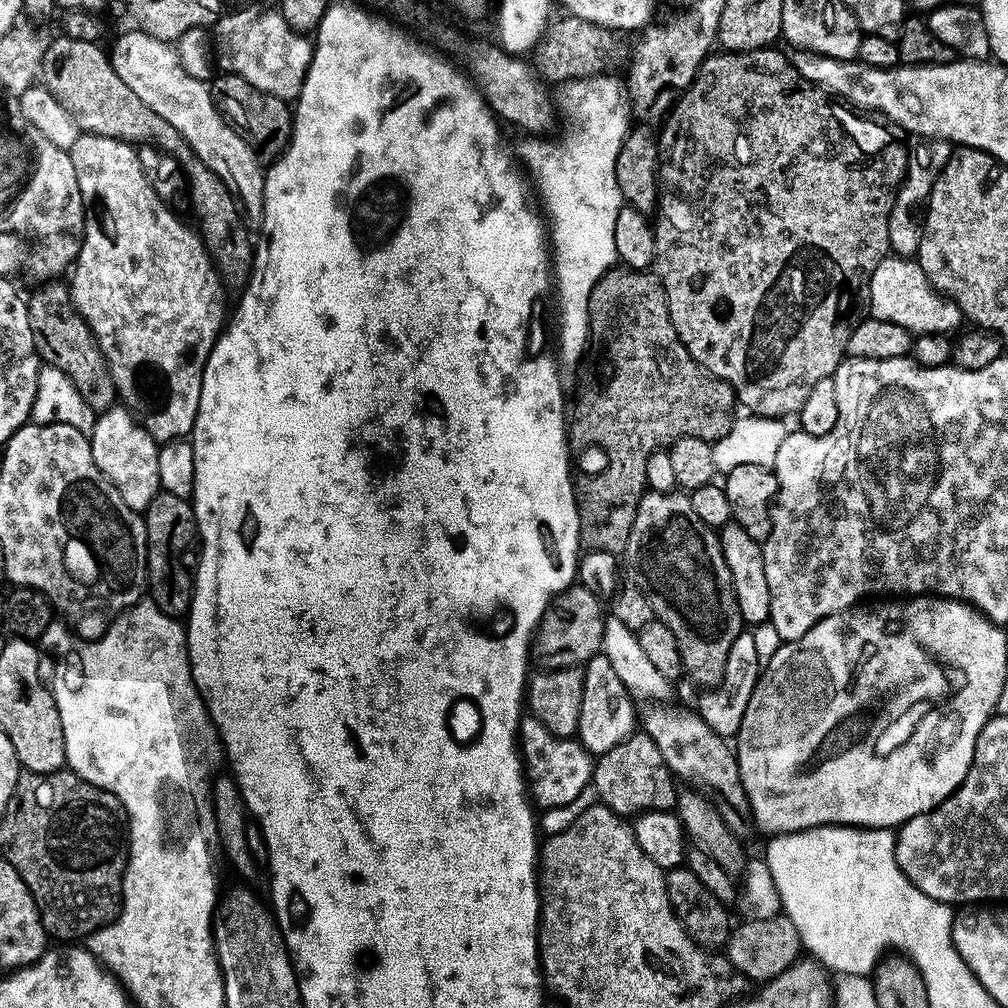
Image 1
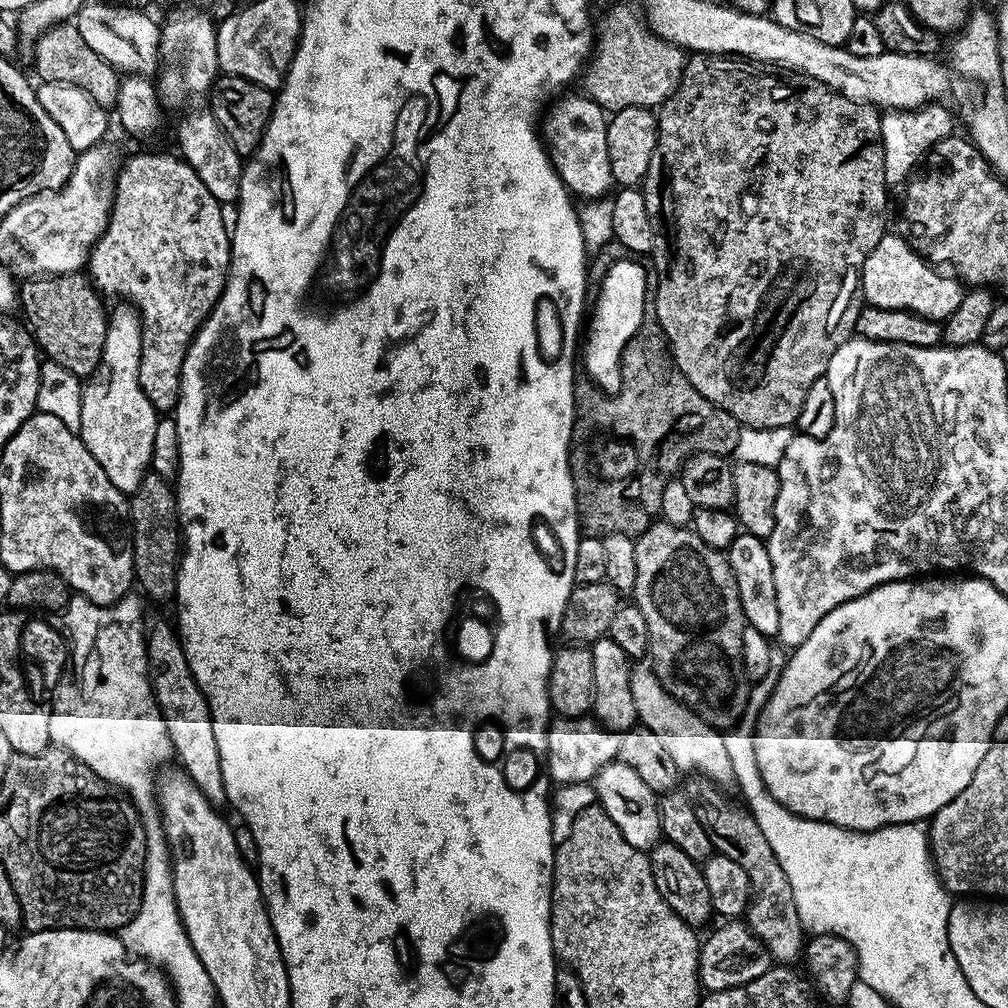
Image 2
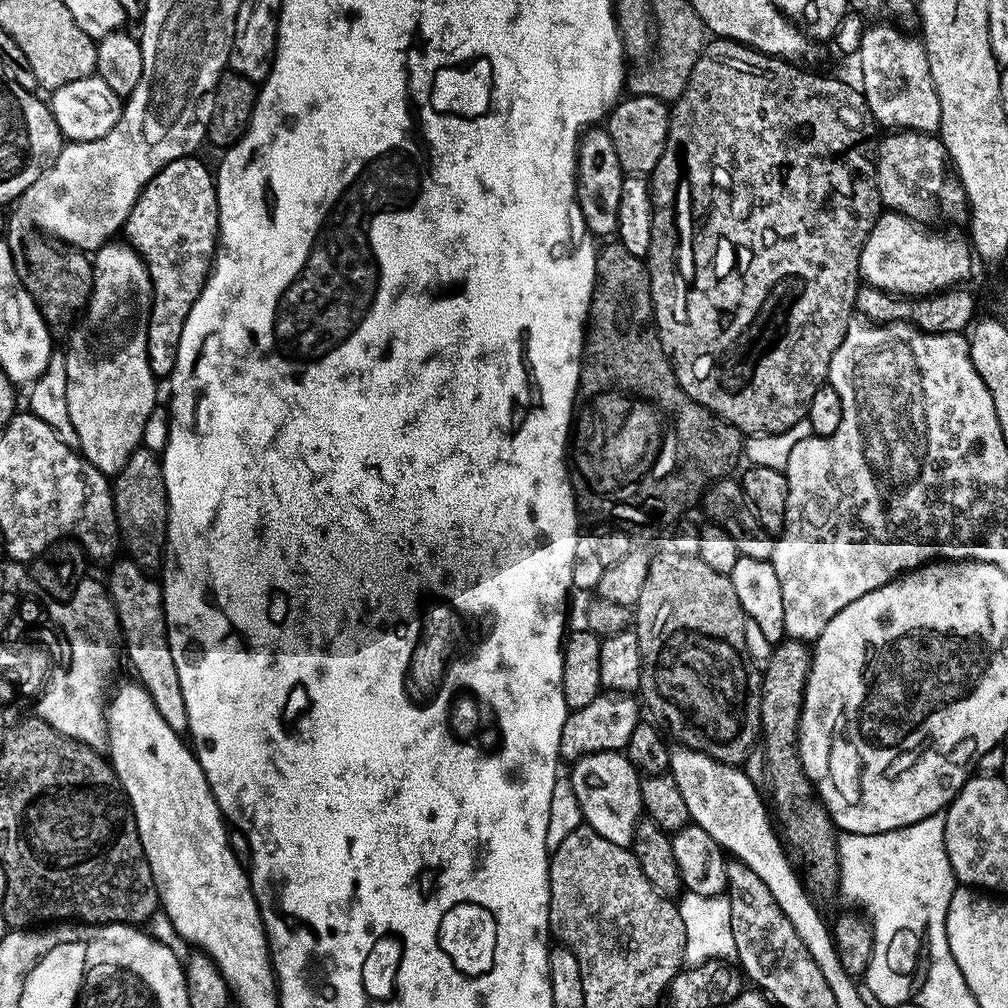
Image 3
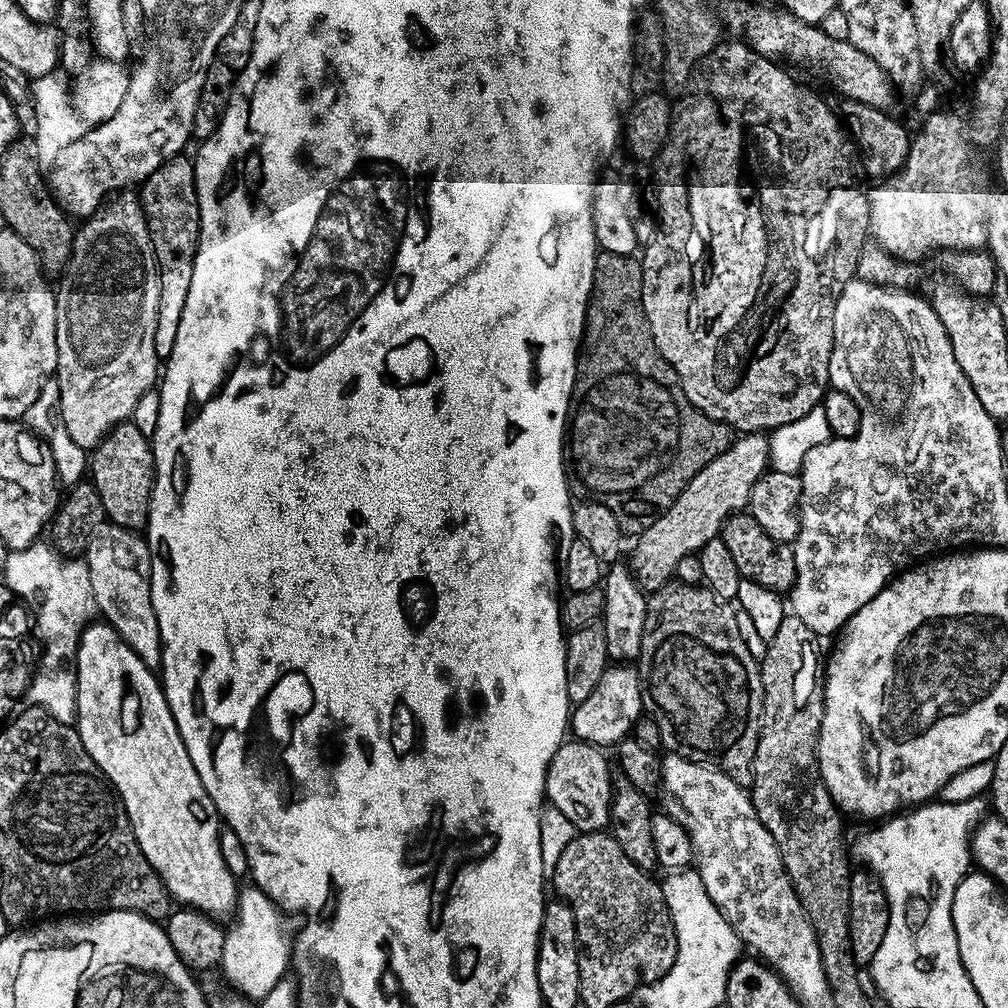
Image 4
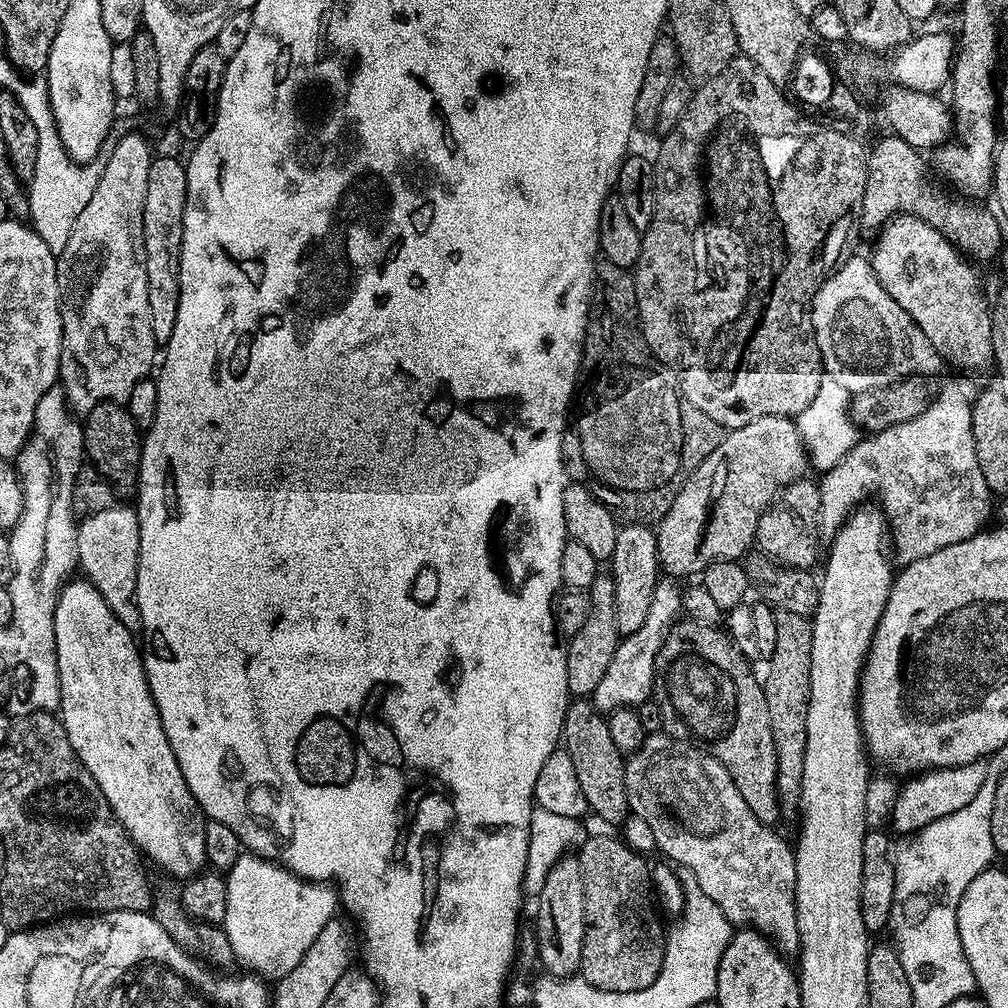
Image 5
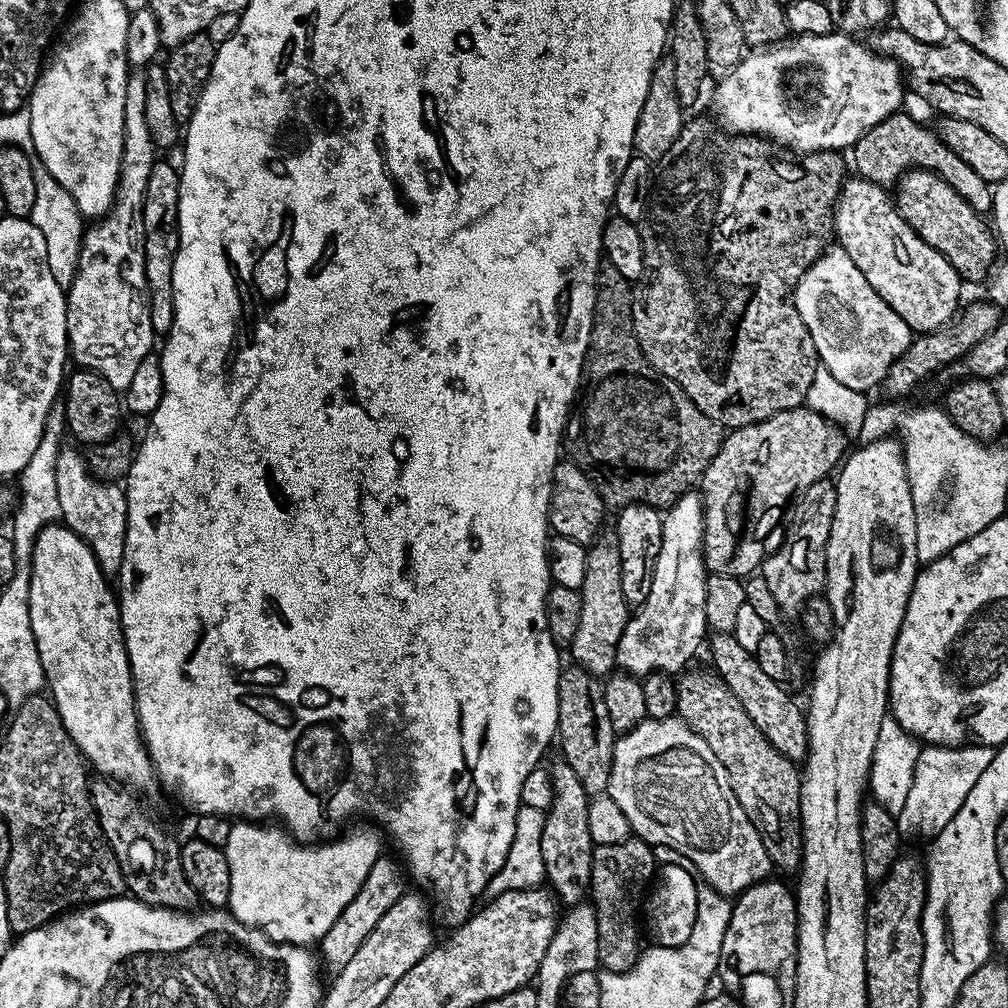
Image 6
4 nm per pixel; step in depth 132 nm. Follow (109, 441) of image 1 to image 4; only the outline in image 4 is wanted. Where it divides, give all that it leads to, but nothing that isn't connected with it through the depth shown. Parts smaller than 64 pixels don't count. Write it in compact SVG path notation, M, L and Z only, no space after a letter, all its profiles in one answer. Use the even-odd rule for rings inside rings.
M120 194L115 198L109 199L95 216L87 217L81 223L84 225L75 229L72 237L72 252L59 273L60 285L55 285L54 288L56 297L56 345L58 346L58 362L56 363L54 379L60 391L58 411L66 434L70 434L72 441L85 450L95 448L99 444L100 439L110 429L125 423L131 417L134 406L138 406L138 398L142 398L142 394L153 391L154 385L158 380L158 361L154 350L154 330L156 329L156 315L158 314L158 302L160 301L160 277L156 270L156 256L152 252L152 239L148 233L148 220L144 216L141 201L137 197L135 200L134 197L128 195L132 194Z

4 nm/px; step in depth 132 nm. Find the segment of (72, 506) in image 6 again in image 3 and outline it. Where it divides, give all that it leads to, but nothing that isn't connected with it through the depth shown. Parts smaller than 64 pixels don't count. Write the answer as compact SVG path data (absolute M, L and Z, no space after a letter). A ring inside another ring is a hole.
M127 558L120 559L111 565L113 568L108 572L106 587L108 597L112 599L112 605L118 614L126 660L132 663L132 668L136 671L135 679L146 690L146 694L154 698L158 714L166 718L166 723L175 732L187 733L186 698L182 698L182 685L178 682L178 666L174 666L174 658L170 654L168 627L164 617L164 589L157 581L155 584L148 577L151 575L145 569L139 568L134 561Z

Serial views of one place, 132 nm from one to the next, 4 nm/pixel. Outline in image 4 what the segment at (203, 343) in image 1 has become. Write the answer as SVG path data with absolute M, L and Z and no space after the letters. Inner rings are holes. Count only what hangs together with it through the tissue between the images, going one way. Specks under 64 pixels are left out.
M181 154L173 156L167 160L154 174L150 174L142 185L142 207L144 216L148 220L148 233L152 239L152 252L156 256L156 270L160 277L160 301L158 302L158 314L156 315L156 329L154 330L154 350L156 351L157 361L167 361L170 350L174 346L174 338L178 338L178 322L182 318L182 306L186 306L186 294L190 294L190 274L194 274L194 258L196 257L196 243L200 240L200 211L198 210L198 194L196 193L196 166L191 159L187 160L187 155Z

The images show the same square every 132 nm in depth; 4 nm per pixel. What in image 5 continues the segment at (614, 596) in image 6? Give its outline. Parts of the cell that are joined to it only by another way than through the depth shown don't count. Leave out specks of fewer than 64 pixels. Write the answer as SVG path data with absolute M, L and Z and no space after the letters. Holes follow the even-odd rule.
M597 574L594 582L587 590L590 598L590 614L586 614L586 622L567 641L564 657L566 658L566 686L569 697L588 698L594 690L598 690L598 682L606 675L610 661L614 659L614 650L618 650L622 639L618 630L618 622L614 620L614 582L611 575Z

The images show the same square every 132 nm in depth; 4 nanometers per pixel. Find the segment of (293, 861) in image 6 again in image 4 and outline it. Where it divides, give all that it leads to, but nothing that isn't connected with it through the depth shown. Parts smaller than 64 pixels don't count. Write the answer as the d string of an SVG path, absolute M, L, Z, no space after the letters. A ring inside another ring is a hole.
M241 887L236 897L236 911L234 913L236 925L225 931L224 949L222 950L219 967L224 968L224 972L222 971L223 979L231 984L237 992L258 1002L262 998L266 998L266 994L270 994L270 990L274 990L274 986L278 986L280 980L285 979L292 958L293 937L290 932L288 936L288 928L284 925L285 913L277 908L276 903L261 888L247 887Z

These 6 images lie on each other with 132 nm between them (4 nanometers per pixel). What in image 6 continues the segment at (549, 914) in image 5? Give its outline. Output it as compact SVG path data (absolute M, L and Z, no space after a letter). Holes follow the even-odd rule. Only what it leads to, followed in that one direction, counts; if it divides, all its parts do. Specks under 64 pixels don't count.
M557 759L557 764L551 765L550 775L554 798L552 805L544 812L542 862L547 883L550 885L555 899L561 905L571 906L581 903L589 895L592 883L592 849L594 845L588 826L590 797L582 786L582 782L578 782L578 774L574 774L574 770L564 759Z

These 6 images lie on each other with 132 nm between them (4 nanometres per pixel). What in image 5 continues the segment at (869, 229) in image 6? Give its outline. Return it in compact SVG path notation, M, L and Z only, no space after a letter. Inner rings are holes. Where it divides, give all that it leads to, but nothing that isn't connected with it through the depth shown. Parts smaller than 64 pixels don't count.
M893 216L883 228L879 229L880 241L876 249L870 252L872 269L878 282L910 314L910 318L930 338L930 346L938 350L941 361L953 364L956 368L980 370L992 362L993 330L992 315L989 301L986 302L980 288L980 282L972 270L973 265L957 252L954 245L946 240L935 223L929 222L924 216Z

